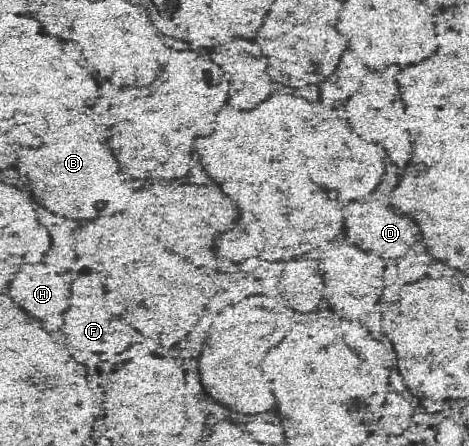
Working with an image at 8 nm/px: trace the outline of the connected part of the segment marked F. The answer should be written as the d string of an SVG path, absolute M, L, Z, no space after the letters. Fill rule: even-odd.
M85 271L77 281L71 283L69 307L63 313L63 333L66 340L69 341L69 345L81 353L119 357L131 345L133 329L123 319L109 317L103 311L99 291L101 291L101 285L95 283L95 273L91 273L91 271Z

